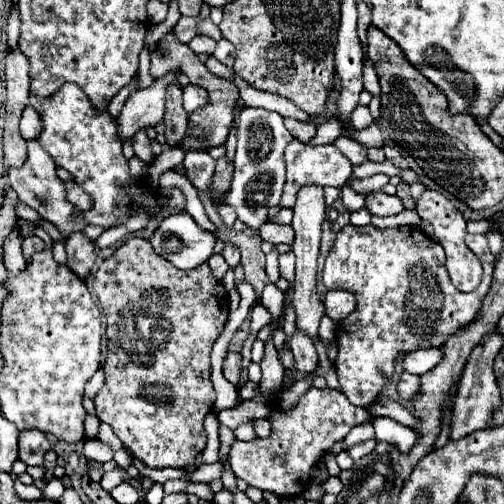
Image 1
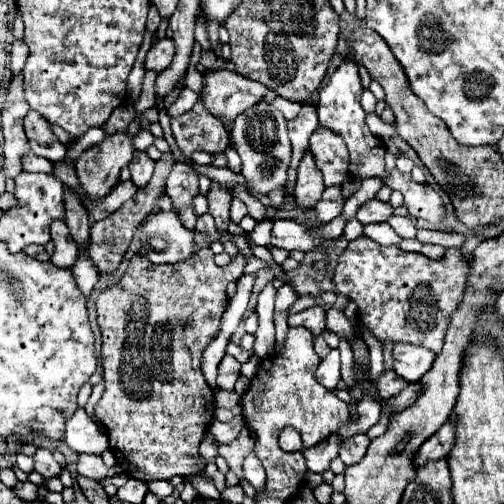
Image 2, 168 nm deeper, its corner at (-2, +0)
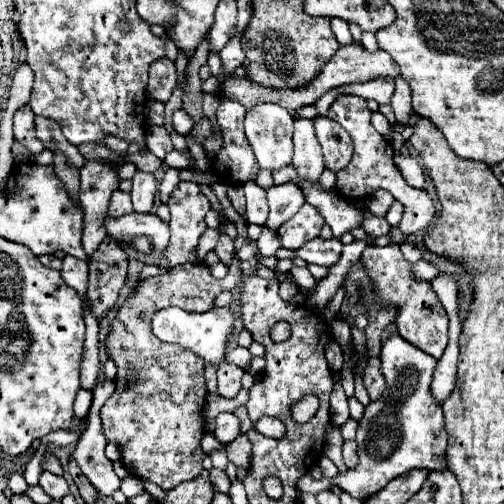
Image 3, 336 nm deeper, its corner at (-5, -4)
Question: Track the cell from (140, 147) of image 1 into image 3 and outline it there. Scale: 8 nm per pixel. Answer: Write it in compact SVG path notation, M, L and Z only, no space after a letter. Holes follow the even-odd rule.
M136 171L136 175L132 177L132 203L134 203L134 211L136 213L150 213L152 211L152 203L154 203L154 193L156 193L156 179L152 173L144 173L144 171Z

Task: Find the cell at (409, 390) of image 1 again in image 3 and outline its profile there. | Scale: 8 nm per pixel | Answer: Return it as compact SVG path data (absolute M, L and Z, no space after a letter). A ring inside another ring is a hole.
M370 357L368 359L368 367L364 371L364 385L368 389L368 395L372 401L380 399L384 389L386 389L386 381L384 375L380 373L380 357Z

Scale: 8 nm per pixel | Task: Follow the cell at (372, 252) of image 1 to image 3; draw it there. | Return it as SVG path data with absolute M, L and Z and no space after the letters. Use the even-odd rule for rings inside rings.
M390 243L386 247L378 245L366 245L360 263L370 277L374 301L380 307L394 307L396 309L396 329L400 337L404 337L414 347L422 349L424 353L432 355L434 359L440 359L446 345L448 345L448 315L438 299L438 295L432 289L430 281L416 279L412 273L412 263L402 257L402 251L396 243Z

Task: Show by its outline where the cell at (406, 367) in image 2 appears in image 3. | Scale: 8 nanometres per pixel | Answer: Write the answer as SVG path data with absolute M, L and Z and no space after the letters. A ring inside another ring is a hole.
M392 335L382 345L380 361L382 373L386 377L386 395L380 401L372 401L366 407L364 417L360 421L360 429L356 435L360 457L358 467L348 469L346 475L338 475L334 479L322 477L318 481L306 473L298 481L298 489L302 489L304 493L316 495L324 489L330 489L332 485L338 485L352 497L366 501L370 495L384 489L394 477L402 473L422 467L430 471L446 469L444 457L448 435L444 429L442 407L430 395L430 381L438 361L434 357L428 357L424 351L416 349L408 341L404 341L400 335Z

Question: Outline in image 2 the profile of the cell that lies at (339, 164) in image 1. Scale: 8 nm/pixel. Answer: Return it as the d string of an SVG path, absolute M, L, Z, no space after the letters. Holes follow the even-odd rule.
M319 125L309 139L309 149L327 187L341 185L349 177L349 153L341 135Z

